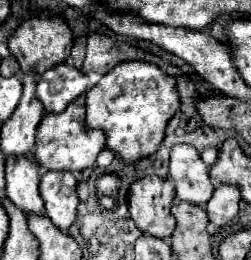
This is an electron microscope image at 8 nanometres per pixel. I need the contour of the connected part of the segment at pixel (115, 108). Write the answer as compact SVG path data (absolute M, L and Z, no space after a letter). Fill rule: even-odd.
M122 62L116 68L112 68L108 74L104 74L102 80L86 92L86 124L92 128L104 130L108 138L106 142L108 148L114 150L124 162L136 162L140 158L154 154L164 140L170 118L176 114L180 106L180 96L176 92L176 80L170 74L166 74L154 64L154 78L144 80L146 76L148 76L146 62Z

